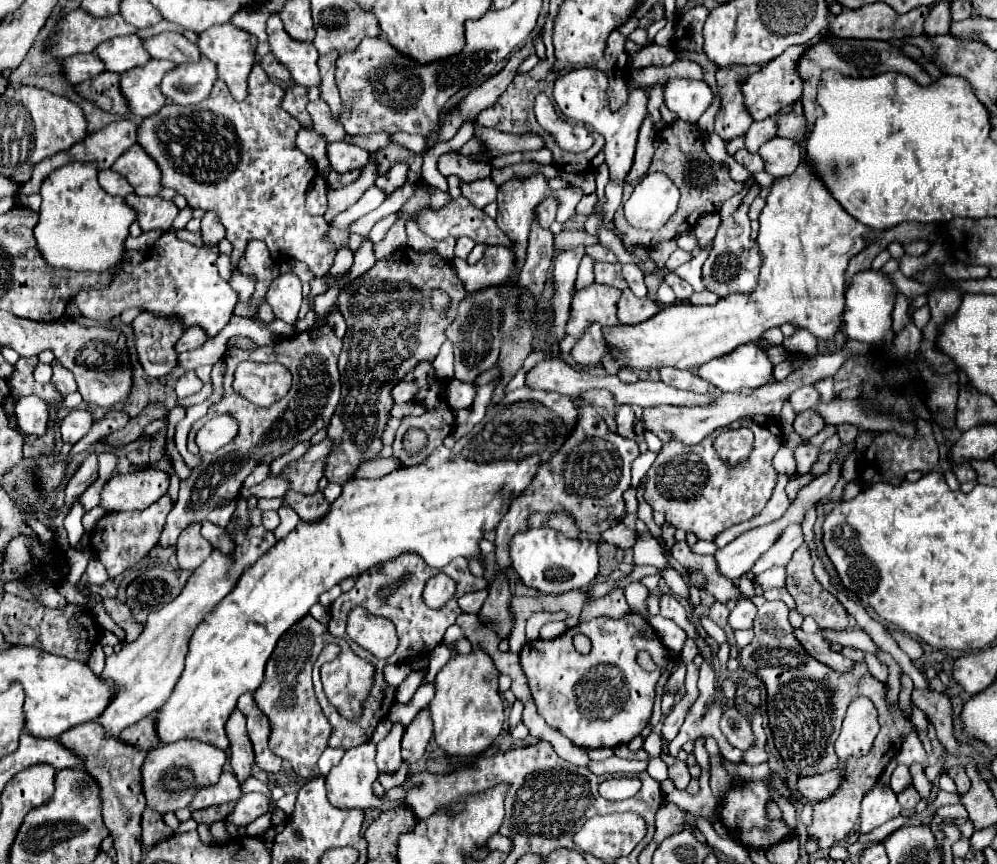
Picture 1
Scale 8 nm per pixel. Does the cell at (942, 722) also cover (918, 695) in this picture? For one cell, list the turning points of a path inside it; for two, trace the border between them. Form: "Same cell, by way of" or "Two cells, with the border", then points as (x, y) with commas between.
Same cell, by way of (931, 711)

